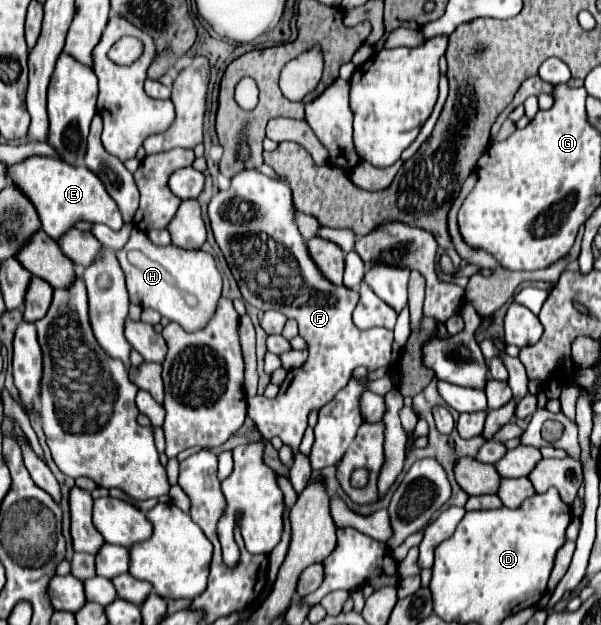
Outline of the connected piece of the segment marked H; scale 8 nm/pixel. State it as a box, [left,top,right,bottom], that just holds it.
[117,229,223,331]

